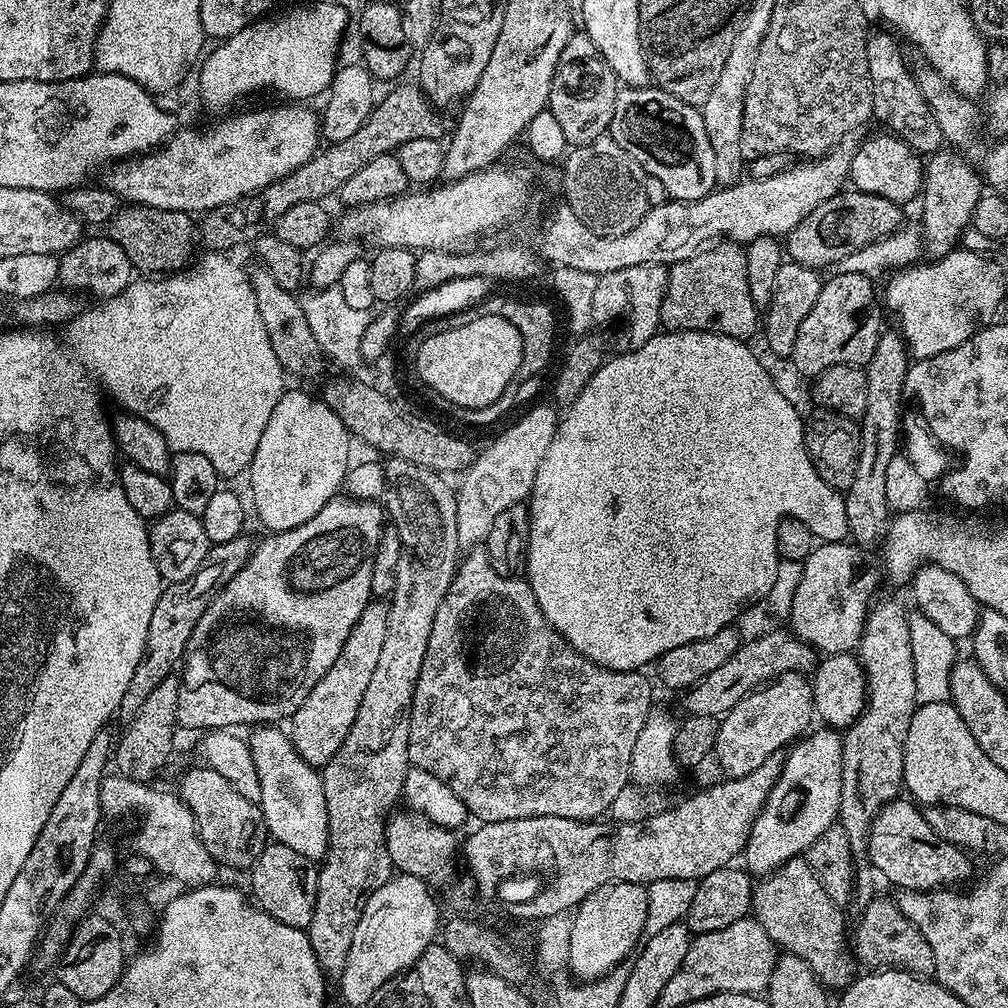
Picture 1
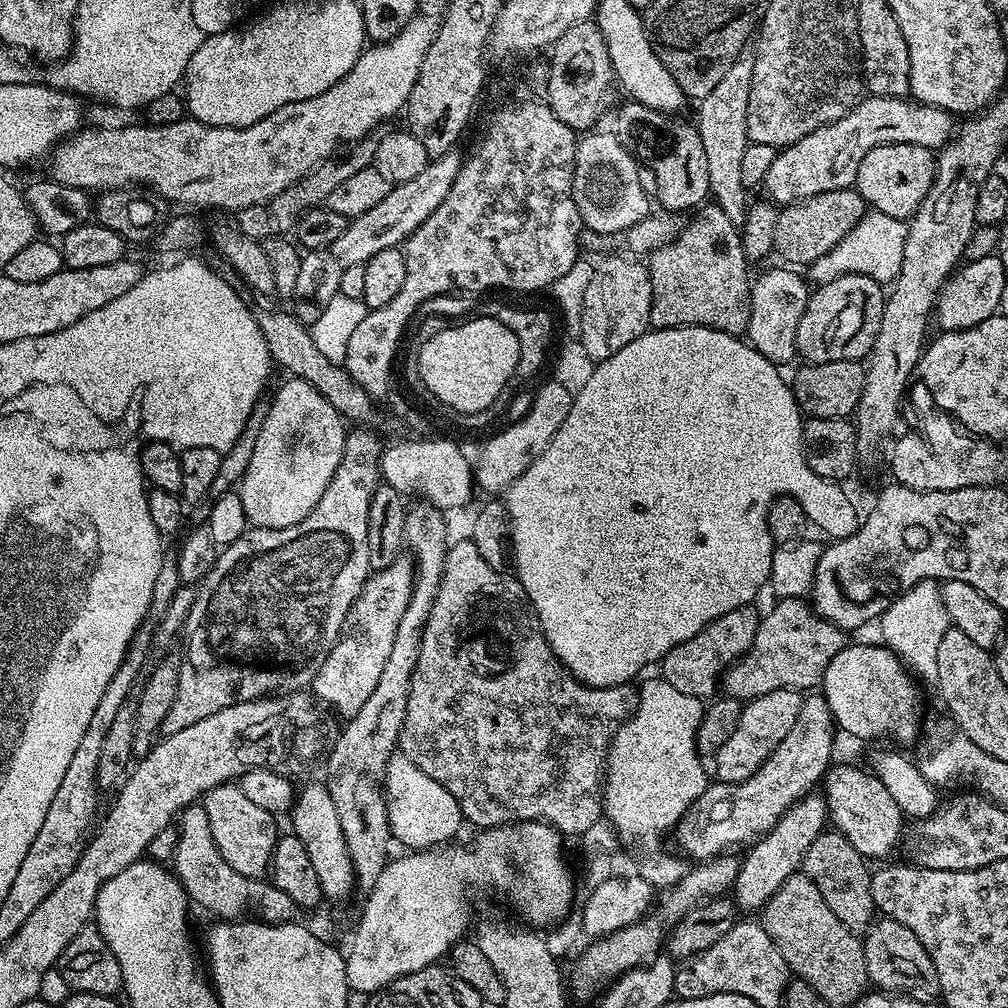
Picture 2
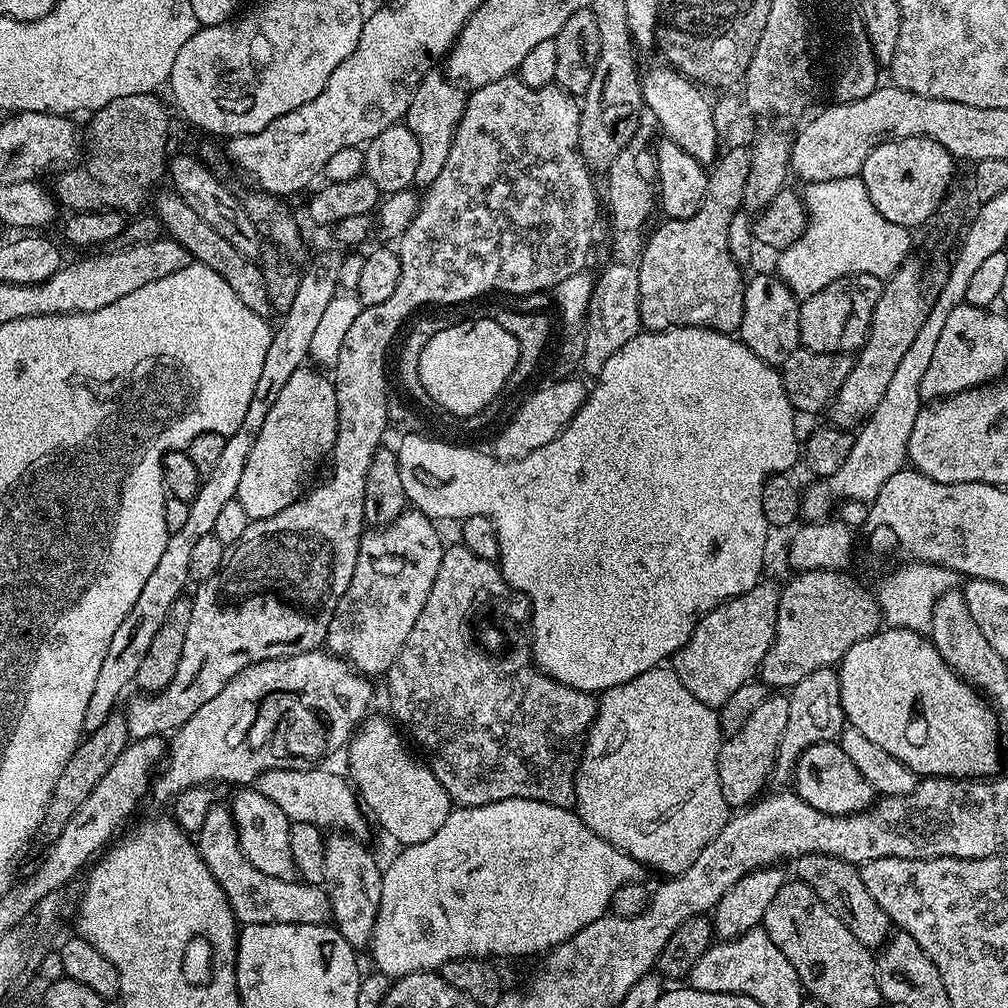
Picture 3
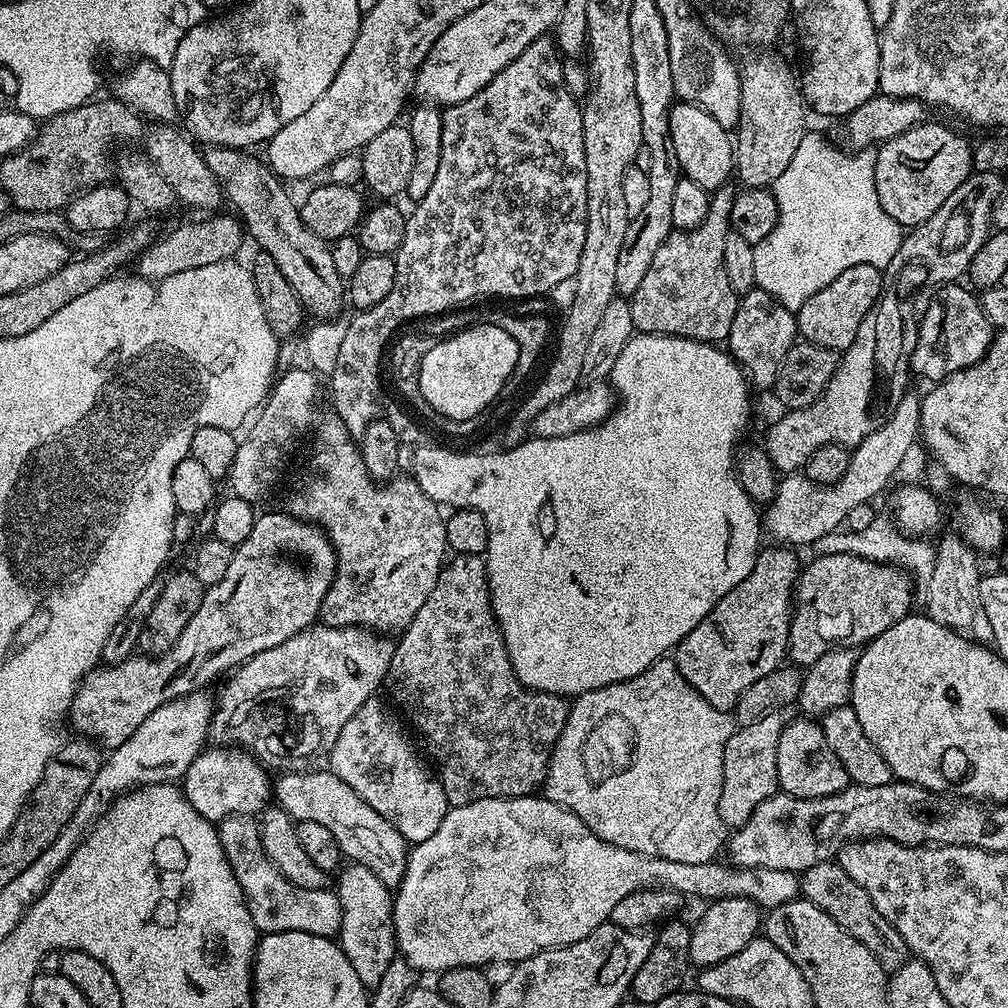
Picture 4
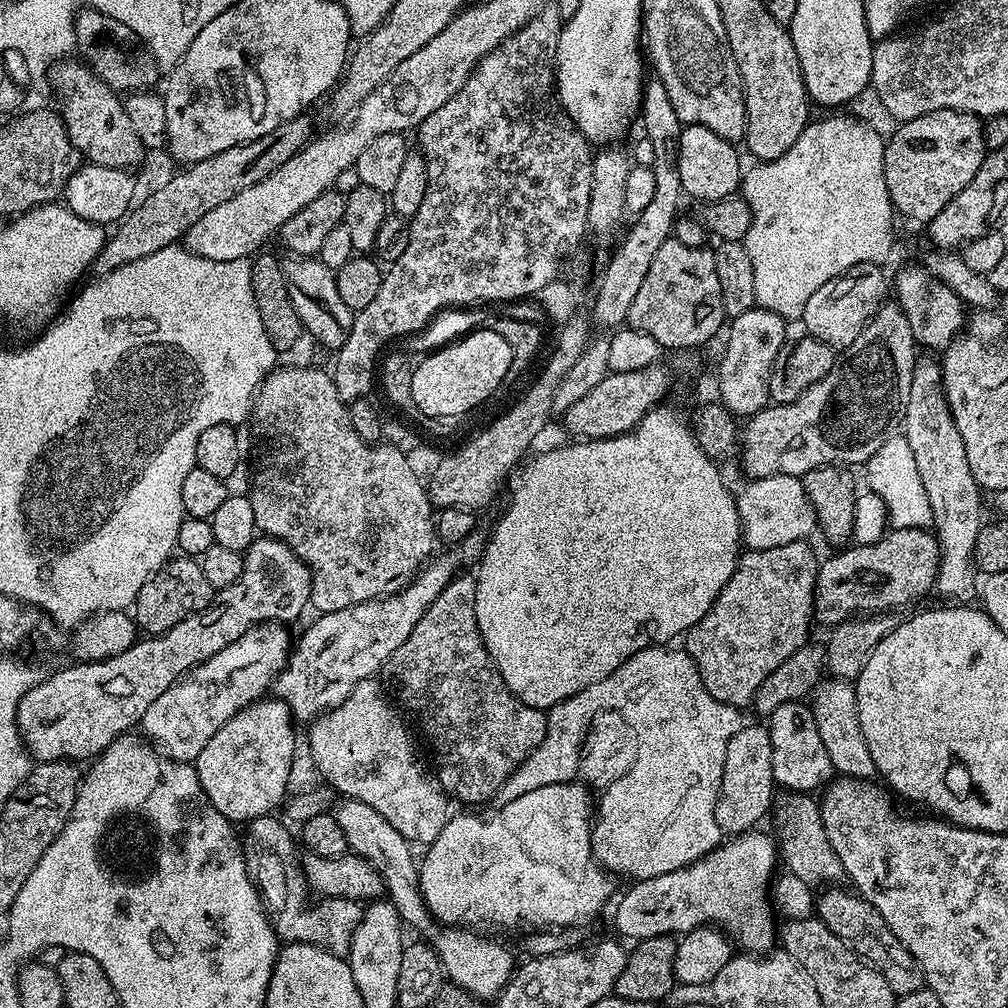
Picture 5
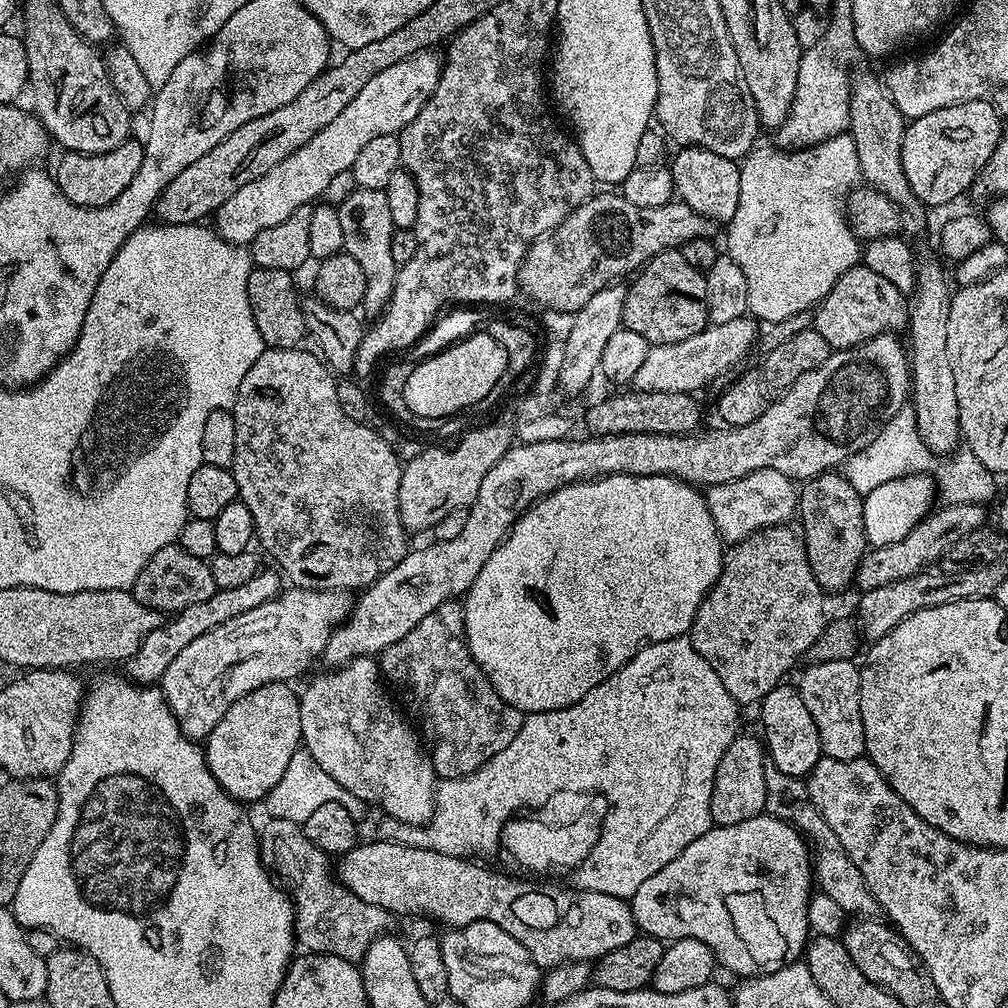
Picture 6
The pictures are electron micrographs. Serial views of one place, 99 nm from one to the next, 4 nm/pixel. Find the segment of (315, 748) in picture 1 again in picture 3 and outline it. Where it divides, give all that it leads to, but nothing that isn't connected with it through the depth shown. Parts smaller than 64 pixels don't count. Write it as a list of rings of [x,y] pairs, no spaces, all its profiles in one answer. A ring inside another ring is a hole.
[[[405,510],[392,524],[365,531],[360,537],[354,578],[350,578],[350,586],[346,586],[346,594],[342,594],[334,610],[326,648],[331,655],[347,660],[365,677],[383,677],[387,673],[388,667],[398,658],[406,638],[410,638],[410,630],[414,630],[414,622],[418,622],[418,614],[422,614],[426,598],[430,598],[430,586],[434,586],[434,578],[438,578],[446,547],[445,541],[440,541],[439,530],[432,524],[435,524],[433,517],[425,516],[423,512]]]

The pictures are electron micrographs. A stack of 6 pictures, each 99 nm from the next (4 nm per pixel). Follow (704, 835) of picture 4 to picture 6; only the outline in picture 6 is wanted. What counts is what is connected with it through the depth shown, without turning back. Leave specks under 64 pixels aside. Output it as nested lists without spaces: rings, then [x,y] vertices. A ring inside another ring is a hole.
[[[687,635],[647,644],[645,648],[638,650],[638,654],[634,654],[634,658],[630,658],[630,662],[626,662],[626,666],[594,686],[594,690],[590,690],[586,698],[562,710],[527,713],[524,725],[520,727],[518,734],[514,734],[514,742],[510,742],[510,746],[506,746],[502,754],[496,754],[489,764],[483,764],[469,776],[440,780],[436,786],[436,805],[426,824],[404,824],[401,820],[384,818],[381,819],[379,839],[393,840],[395,844],[405,844],[408,848],[425,848],[461,858],[467,857],[467,852],[492,852],[496,847],[501,847],[504,829],[509,821],[529,806],[536,806],[539,800],[544,800],[544,796],[548,796],[552,788],[591,786],[596,784],[596,774],[602,774],[604,780],[600,782],[604,784],[600,786],[604,792],[608,792],[609,799],[620,804],[620,822],[607,820],[607,829],[598,834],[596,845],[571,876],[576,883],[573,885],[579,891],[610,894],[619,900],[628,900],[638,890],[638,886],[646,882],[646,878],[654,878],[654,874],[658,874],[662,866],[674,862],[674,858],[678,858],[678,854],[682,854],[686,846],[694,842],[694,838],[702,838],[702,834],[713,827],[710,798],[714,790],[714,774],[718,770],[718,762],[722,762],[722,754],[726,754],[730,742],[736,740],[740,712],[741,705],[736,703],[730,690],[722,686],[722,678],[718,678],[714,666],[710,666],[710,662],[706,662],[706,658],[698,654]],[[636,712],[650,712],[650,732],[654,732],[650,736],[654,736],[654,744],[658,744],[660,750],[658,774],[650,778],[638,778],[640,774],[634,768],[638,756],[632,754],[630,744],[626,752],[620,746],[618,756],[622,756],[622,766],[614,766],[614,760],[610,760],[610,756],[606,754],[606,748],[616,748],[618,744],[622,744],[622,740],[626,742],[626,730],[634,726],[630,714]],[[606,762],[612,762],[612,772],[608,770]],[[608,774],[616,774],[612,776],[612,784],[606,784]]]

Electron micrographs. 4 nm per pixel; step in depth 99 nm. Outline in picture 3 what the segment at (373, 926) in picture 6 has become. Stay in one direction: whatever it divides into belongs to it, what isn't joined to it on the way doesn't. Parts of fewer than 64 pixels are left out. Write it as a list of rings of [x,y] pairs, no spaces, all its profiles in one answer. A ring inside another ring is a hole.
[[[216,802],[205,816],[205,824],[198,833],[198,847],[200,857],[206,862],[210,874],[222,886],[230,906],[234,910],[237,921],[241,925],[245,924],[327,924],[333,919],[331,910],[331,900],[323,887],[315,884],[306,884],[299,879],[283,880],[282,878],[270,878],[270,874],[262,874],[262,870],[257,870],[255,866],[250,866],[250,862],[242,854],[238,834],[236,833],[236,823],[232,817],[231,807],[227,803]]]

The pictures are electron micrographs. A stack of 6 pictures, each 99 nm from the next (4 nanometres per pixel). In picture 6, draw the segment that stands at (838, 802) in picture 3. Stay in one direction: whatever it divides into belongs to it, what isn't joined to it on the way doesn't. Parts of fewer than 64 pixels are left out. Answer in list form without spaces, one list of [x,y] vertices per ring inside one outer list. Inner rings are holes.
[[[781,682],[770,694],[766,694],[758,705],[760,724],[764,727],[763,743],[766,745],[767,759],[782,774],[790,774],[801,778],[807,777],[813,766],[822,755],[818,726],[814,726],[814,718],[810,718],[810,710],[806,710],[806,702],[802,702],[799,687]]]

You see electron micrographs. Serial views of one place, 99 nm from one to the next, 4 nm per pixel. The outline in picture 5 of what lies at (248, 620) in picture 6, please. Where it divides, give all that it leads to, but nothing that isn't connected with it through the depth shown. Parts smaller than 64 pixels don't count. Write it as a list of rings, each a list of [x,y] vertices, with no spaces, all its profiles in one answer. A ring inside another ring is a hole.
[[[269,622],[266,624],[253,624],[242,638],[230,642],[216,654],[193,665],[180,679],[173,682],[166,694],[158,694],[154,702],[150,702],[150,710],[146,710],[142,721],[143,735],[148,738],[157,736],[154,740],[155,747],[172,760],[194,762],[206,747],[206,742],[214,737],[226,721],[234,718],[236,714],[258,701],[265,695],[264,692],[273,687],[276,676],[284,669],[288,662],[288,653],[294,647],[293,637],[288,637],[288,632],[283,623]]]

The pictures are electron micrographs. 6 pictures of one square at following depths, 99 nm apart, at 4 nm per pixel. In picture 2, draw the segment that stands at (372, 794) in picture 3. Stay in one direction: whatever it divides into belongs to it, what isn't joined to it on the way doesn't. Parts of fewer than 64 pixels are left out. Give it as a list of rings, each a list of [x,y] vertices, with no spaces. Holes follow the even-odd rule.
[[[399,750],[393,752],[386,766],[384,799],[388,802],[393,841],[397,845],[405,844],[408,850],[431,850],[443,846],[455,837],[452,835],[459,830],[460,824],[465,823],[454,794],[450,794],[446,786],[434,782],[434,778],[422,774],[422,770],[418,770],[418,766],[414,766],[414,762]]]

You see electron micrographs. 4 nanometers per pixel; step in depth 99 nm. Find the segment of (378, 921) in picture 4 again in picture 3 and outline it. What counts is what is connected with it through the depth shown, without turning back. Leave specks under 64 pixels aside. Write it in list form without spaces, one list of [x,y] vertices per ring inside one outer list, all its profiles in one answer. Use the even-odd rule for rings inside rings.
[[[336,832],[327,837],[326,874],[323,887],[331,900],[333,923],[339,933],[353,948],[367,947],[374,934],[374,922],[378,918],[378,902],[382,902],[382,868],[376,865],[371,852],[357,837]]]

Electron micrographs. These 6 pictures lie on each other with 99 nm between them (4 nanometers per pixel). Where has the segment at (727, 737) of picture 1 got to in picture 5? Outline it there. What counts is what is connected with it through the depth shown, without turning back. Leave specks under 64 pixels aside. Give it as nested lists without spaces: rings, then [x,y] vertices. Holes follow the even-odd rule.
[[[745,723],[730,738],[726,746],[726,762],[722,766],[722,786],[714,806],[714,818],[718,818],[721,833],[739,834],[751,832],[760,819],[769,815],[774,799],[776,779],[772,773],[772,747],[770,734],[763,723]]]

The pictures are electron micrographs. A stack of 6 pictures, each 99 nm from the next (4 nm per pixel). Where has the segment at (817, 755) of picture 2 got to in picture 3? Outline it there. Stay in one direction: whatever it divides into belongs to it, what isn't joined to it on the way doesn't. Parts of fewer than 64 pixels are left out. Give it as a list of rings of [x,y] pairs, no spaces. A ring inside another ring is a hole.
[[[835,667],[814,670],[814,674],[806,674],[802,682],[798,682],[787,693],[790,715],[786,718],[786,731],[782,733],[782,742],[776,755],[775,779],[787,781],[801,754],[810,746],[821,744],[827,740],[835,741],[846,727],[842,710],[842,690],[840,689],[840,673]]]

